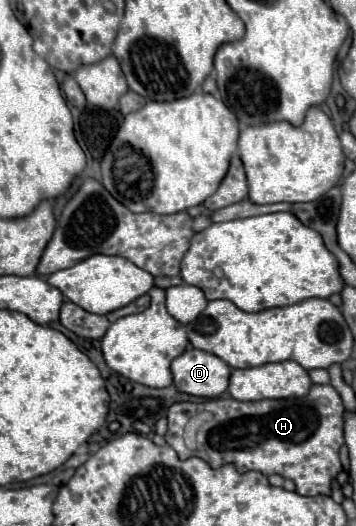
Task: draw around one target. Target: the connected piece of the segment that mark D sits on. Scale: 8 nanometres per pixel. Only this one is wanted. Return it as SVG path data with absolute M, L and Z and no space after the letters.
M194 347L172 361L176 389L196 397L220 397L228 389L230 373L230 365L220 357Z

